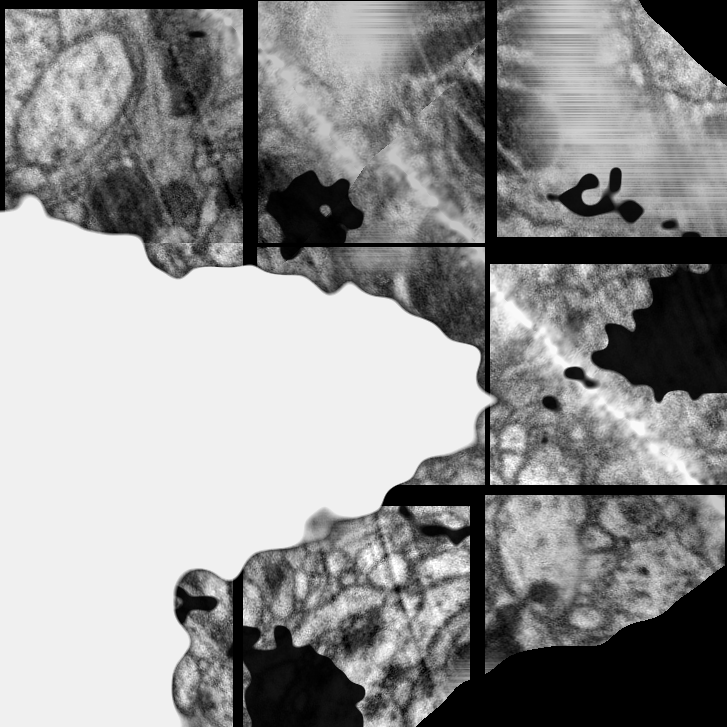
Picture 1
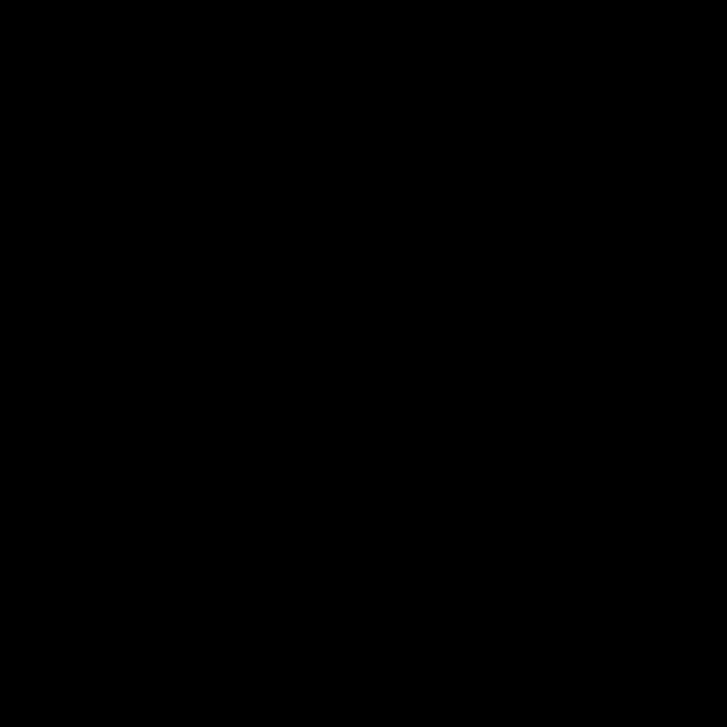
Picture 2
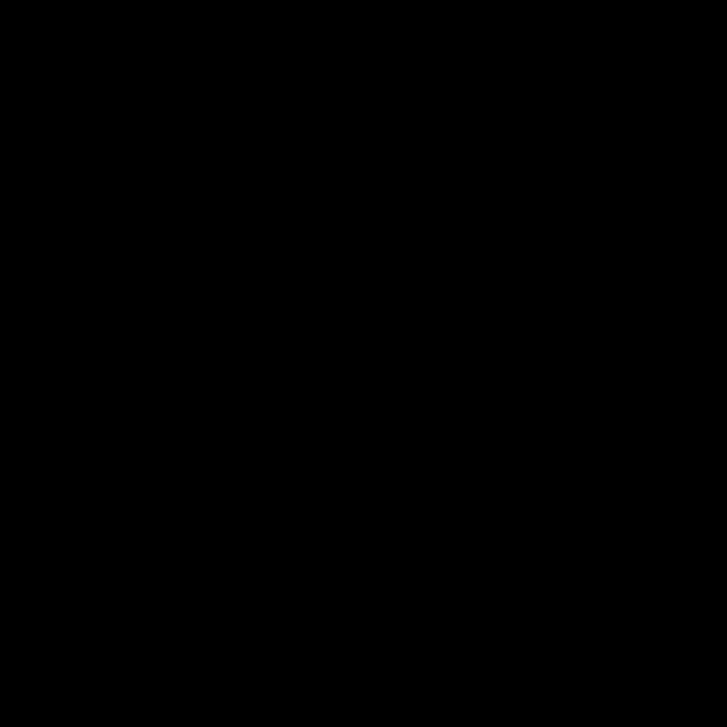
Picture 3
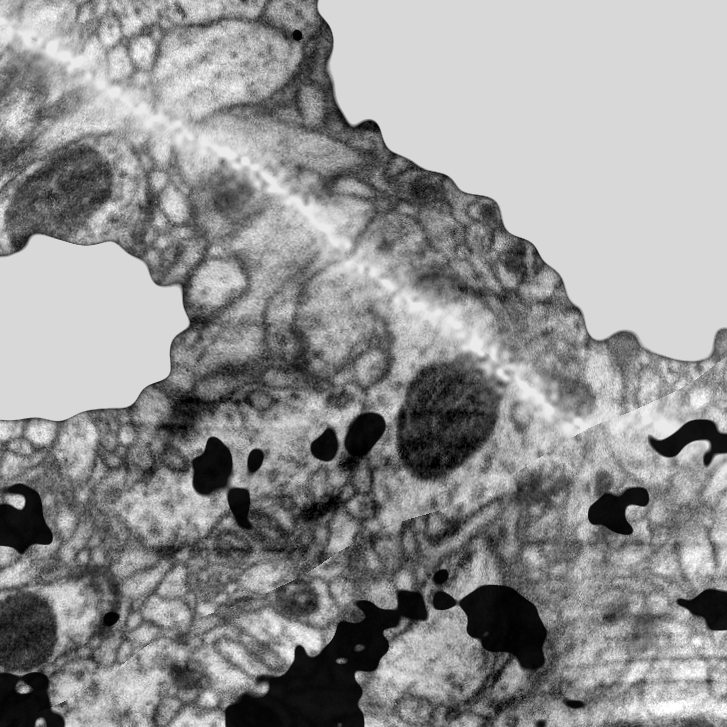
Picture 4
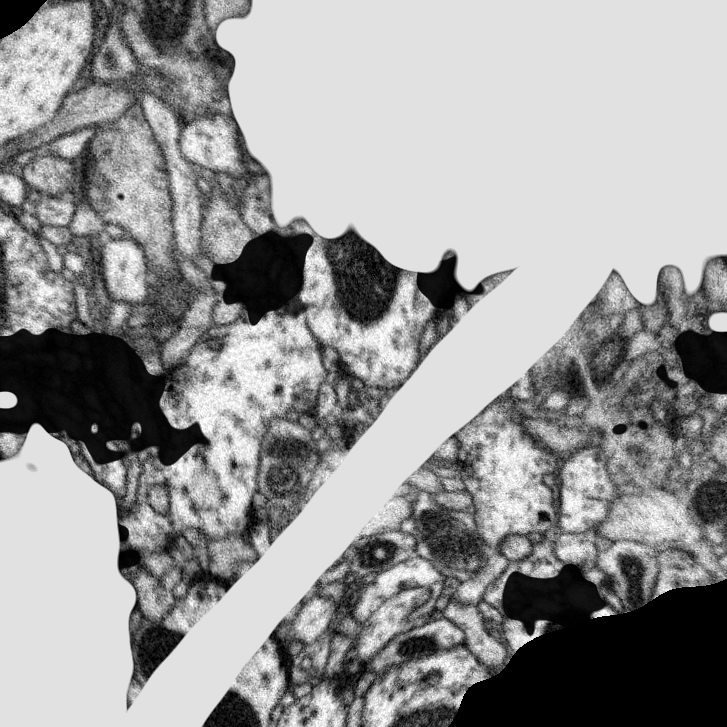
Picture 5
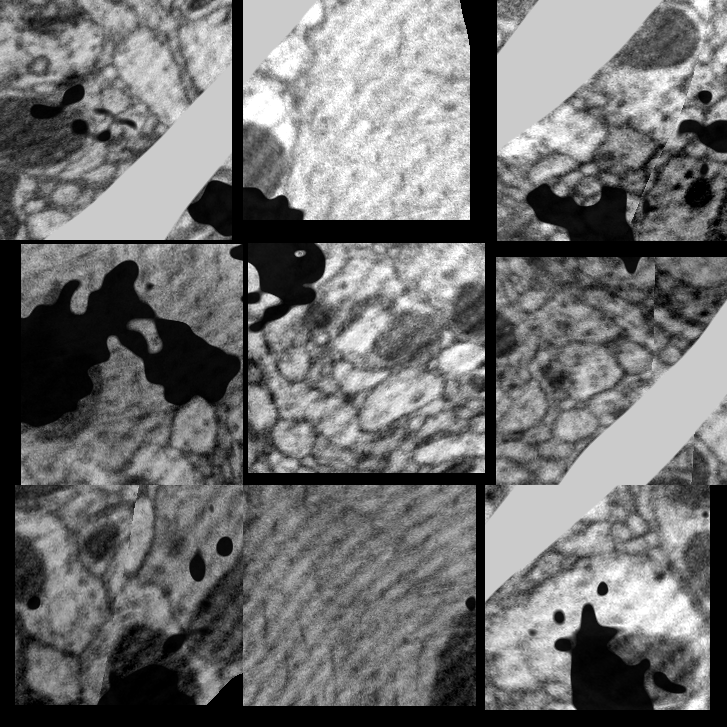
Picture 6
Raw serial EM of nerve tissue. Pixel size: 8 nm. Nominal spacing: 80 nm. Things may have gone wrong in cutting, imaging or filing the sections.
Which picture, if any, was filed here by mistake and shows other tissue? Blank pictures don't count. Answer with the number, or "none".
6

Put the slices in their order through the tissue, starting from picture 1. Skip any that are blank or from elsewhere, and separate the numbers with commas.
1, 4, 5

